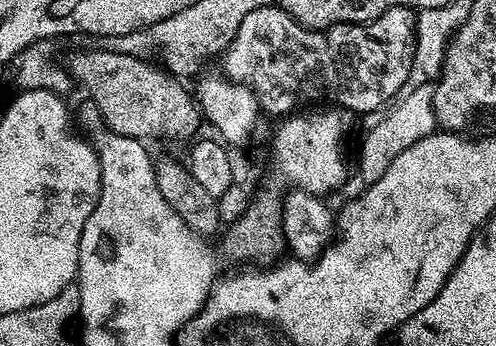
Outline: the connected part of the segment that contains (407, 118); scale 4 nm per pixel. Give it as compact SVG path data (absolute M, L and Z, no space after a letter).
M423 84L417 88L407 89L381 115L378 126L369 128L363 133L364 141L360 144L360 176L364 179L365 185L378 182L378 178L382 178L382 174L386 174L390 162L394 162L394 158L398 158L398 154L402 154L402 150L414 146L414 142L437 131L438 125L434 114L435 93L435 87L432 84Z

